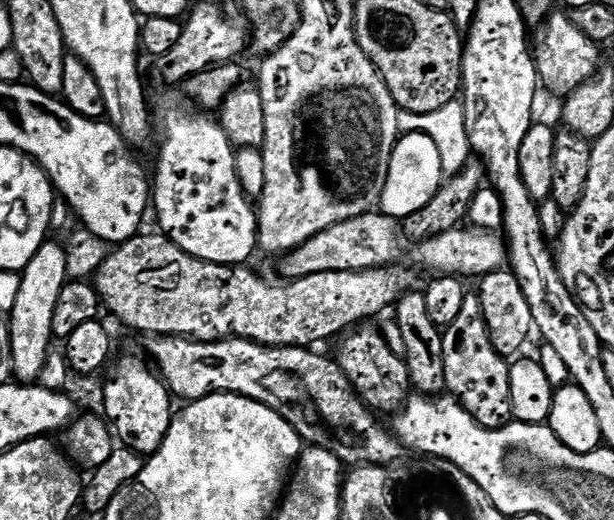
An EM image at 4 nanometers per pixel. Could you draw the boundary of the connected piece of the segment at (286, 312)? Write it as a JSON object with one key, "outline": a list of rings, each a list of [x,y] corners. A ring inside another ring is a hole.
{"outline":[[[158,232],[154,233],[138,233],[127,242],[116,246],[109,254],[107,261],[100,266],[97,274],[94,276],[93,284],[97,289],[97,293],[102,299],[102,304],[107,311],[111,311],[125,326],[147,333],[151,337],[160,337],[162,335],[173,335],[177,338],[188,338],[199,340],[202,343],[214,343],[215,340],[223,339],[245,339],[251,340],[253,343],[263,344],[267,347],[313,347],[321,341],[325,341],[335,335],[340,336],[343,332],[362,324],[363,322],[375,315],[381,314],[383,311],[389,310],[403,298],[408,291],[418,290],[416,270],[408,271],[401,265],[389,264],[385,267],[372,267],[370,270],[345,271],[331,270],[328,273],[315,273],[309,277],[303,277],[282,283],[283,285],[271,285],[261,279],[257,274],[253,273],[251,268],[245,265],[220,266],[213,262],[205,262],[202,259],[191,257],[190,254],[184,253],[174,242],[165,235]]]}

